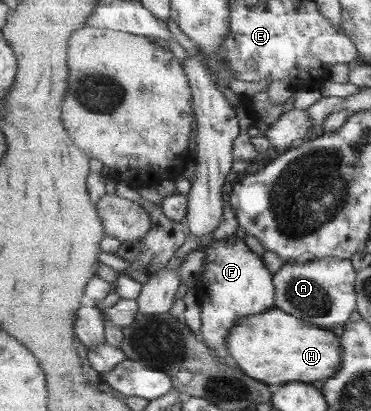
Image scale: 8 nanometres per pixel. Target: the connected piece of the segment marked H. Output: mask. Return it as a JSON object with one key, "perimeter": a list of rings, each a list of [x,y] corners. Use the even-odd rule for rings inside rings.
{"perimeter":[[[279,308],[246,316],[229,333],[229,350],[240,369],[266,385],[301,382],[313,384],[334,377],[343,368],[341,337]]]}

